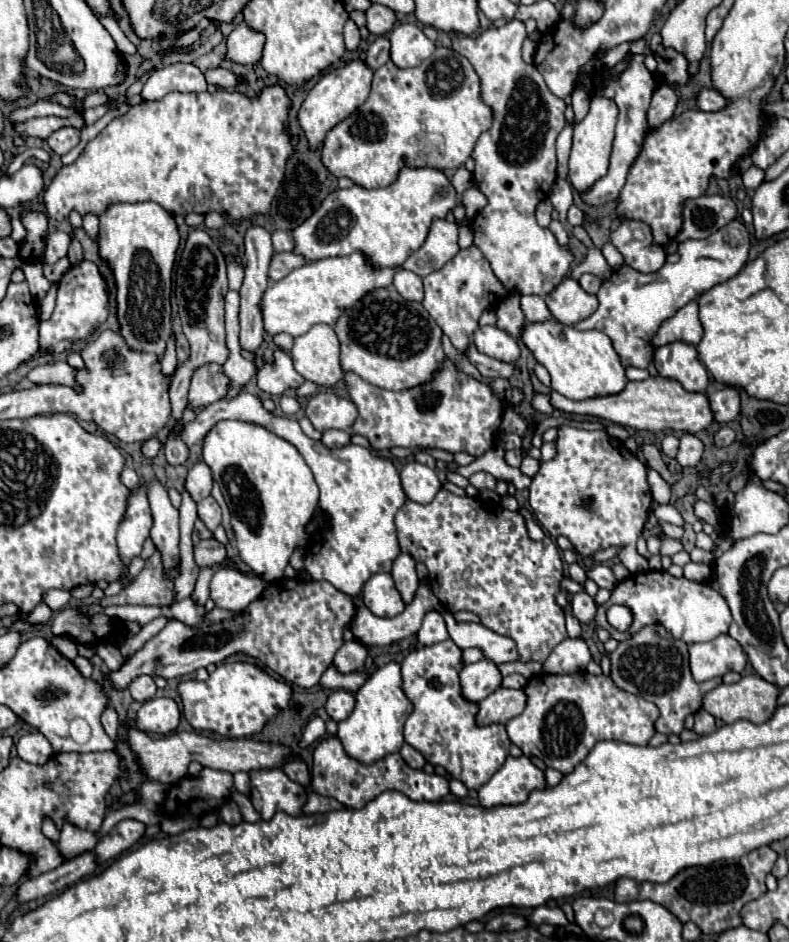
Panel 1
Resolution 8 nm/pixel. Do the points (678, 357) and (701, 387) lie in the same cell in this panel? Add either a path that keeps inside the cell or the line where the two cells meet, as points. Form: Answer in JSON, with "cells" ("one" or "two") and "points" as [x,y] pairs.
{"cells":"one","points":[[702,378]]}

